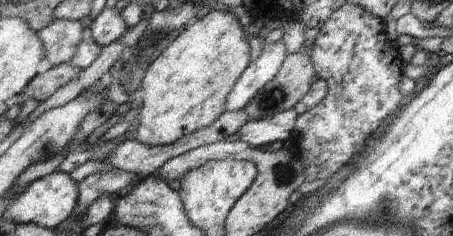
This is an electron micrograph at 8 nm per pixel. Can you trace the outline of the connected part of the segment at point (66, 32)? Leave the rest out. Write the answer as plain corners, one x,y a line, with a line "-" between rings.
60,19
38,32
52,68
71,62
82,42
82,35
84,25
80,21
60,21

